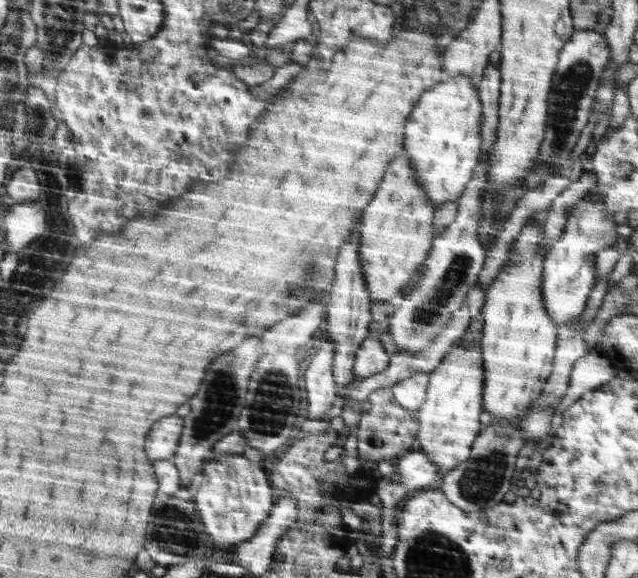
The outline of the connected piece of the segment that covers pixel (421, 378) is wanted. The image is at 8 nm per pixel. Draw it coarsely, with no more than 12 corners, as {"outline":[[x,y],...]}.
{"outline":[[429,372],[394,382],[392,392],[414,416],[427,397]]}

